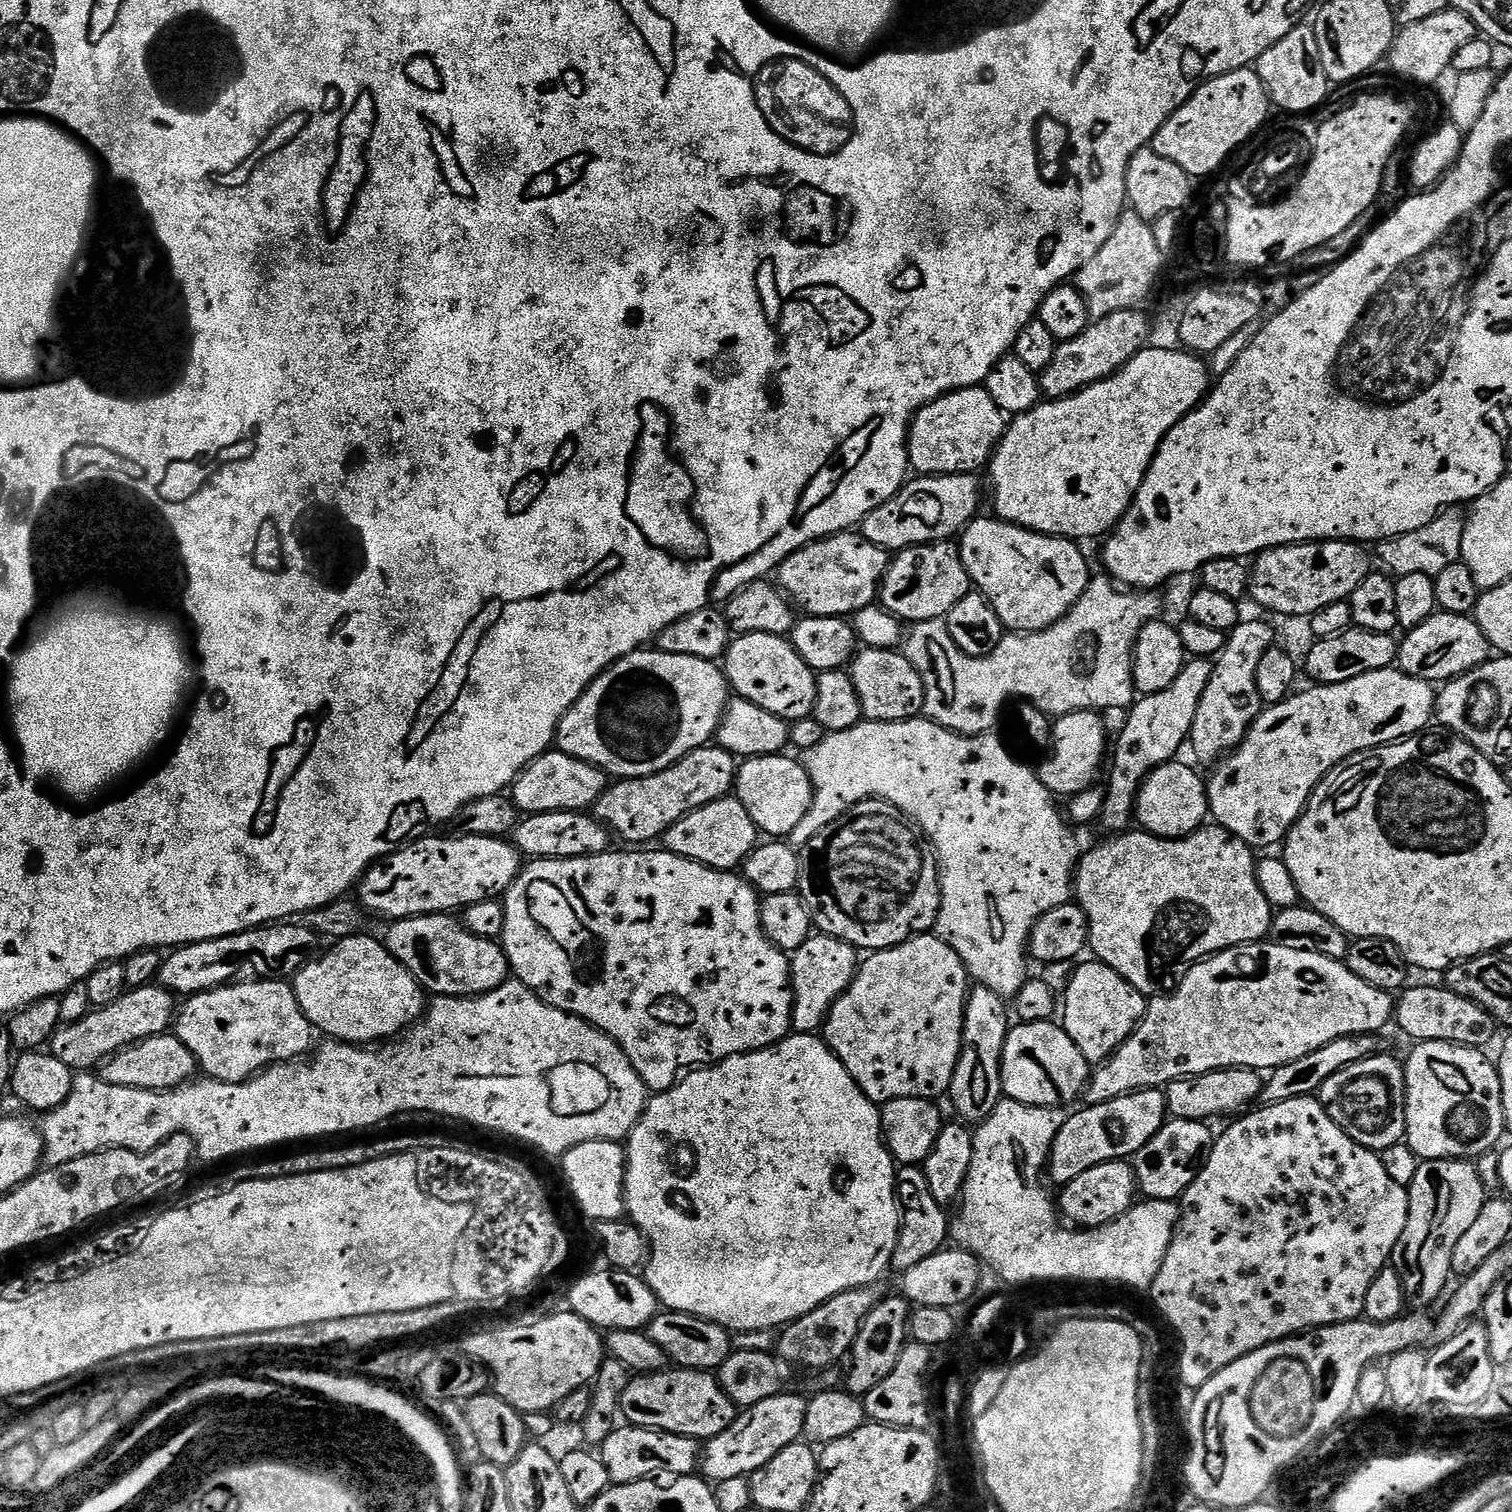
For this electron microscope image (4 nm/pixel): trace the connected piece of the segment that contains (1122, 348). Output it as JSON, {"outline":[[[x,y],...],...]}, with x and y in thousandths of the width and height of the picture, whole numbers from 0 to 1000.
{"outline":[[[745,204],[733,209],[728,209],[720,214],[716,221],[707,225],[702,225],[697,231],[697,237],[694,237],[694,242],[687,247],[688,263],[694,265],[702,265],[710,259],[720,257],[722,254],[736,249],[740,246],[750,234],[757,231],[759,226],[759,220],[763,217],[763,212],[757,205]]]}

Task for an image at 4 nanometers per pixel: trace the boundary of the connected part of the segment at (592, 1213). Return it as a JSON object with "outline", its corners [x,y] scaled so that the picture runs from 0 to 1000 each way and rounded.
{"outline":[[[394,754],[380,758],[372,765],[373,780],[381,796],[392,806],[409,807],[414,802],[414,759],[407,754]]]}

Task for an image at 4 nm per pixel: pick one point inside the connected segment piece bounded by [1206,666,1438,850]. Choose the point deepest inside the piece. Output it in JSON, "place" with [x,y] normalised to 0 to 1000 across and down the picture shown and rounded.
{"place":[831,524]}

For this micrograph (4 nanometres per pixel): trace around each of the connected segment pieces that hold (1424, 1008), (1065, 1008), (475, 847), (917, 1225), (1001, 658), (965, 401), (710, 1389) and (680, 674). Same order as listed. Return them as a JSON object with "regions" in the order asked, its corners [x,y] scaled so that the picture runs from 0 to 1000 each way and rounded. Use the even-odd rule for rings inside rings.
{"regions":[[[[956,652],[952,653],[934,653],[925,657],[922,664],[922,675],[934,689],[948,688],[957,690],[966,690],[968,693],[981,694],[989,685],[989,674],[979,664],[962,657]]],[[[724,634],[720,636],[711,641],[706,653],[702,657],[702,679],[705,684],[708,684],[710,692],[716,694],[720,704],[727,705],[735,701],[749,686],[749,681],[757,674],[758,659],[734,639]]],[[[284,552],[273,555],[272,557],[264,560],[258,566],[254,567],[253,569],[249,569],[245,574],[241,578],[241,581],[238,583],[237,585],[237,595],[239,599],[244,604],[248,604],[249,603],[251,606],[257,606],[257,609],[261,610],[263,608],[268,608],[269,606],[286,606],[288,603],[293,603],[294,604],[301,604],[302,602],[306,602],[312,599],[312,598],[315,598],[319,595],[327,595],[333,593],[335,590],[336,587],[340,584],[341,580],[344,579],[345,576],[345,564],[343,563],[341,558],[337,557],[335,555],[329,553],[308,553],[306,552],[301,554],[302,556],[293,556],[291,552]]],[[[597,771],[593,774],[593,788],[593,796],[597,799],[597,808],[594,820],[593,821],[592,819],[590,825],[590,839],[594,841],[599,841],[625,825],[628,816],[628,808],[627,803],[625,803],[626,801],[616,789],[614,782],[609,772]]],[[[728,380],[728,381],[723,380],[722,383],[720,383],[718,390],[716,393],[716,396],[713,396],[713,398],[711,401],[700,411],[697,411],[693,415],[690,415],[688,418],[675,418],[674,419],[665,420],[664,423],[660,427],[660,430],[657,430],[651,434],[642,434],[637,431],[631,425],[631,422],[628,422],[628,417],[624,410],[609,410],[604,412],[603,415],[601,415],[603,415],[601,418],[600,416],[599,423],[597,426],[597,431],[598,433],[601,435],[601,437],[607,443],[607,446],[611,452],[610,473],[614,476],[619,477],[619,478],[623,479],[624,481],[627,481],[630,484],[635,484],[637,487],[649,487],[655,485],[657,482],[658,482],[656,481],[658,480],[659,476],[661,475],[661,470],[664,468],[664,465],[665,465],[669,460],[675,460],[672,462],[681,466],[685,466],[696,475],[706,474],[709,471],[731,470],[730,468],[741,468],[741,470],[748,468],[753,462],[751,452],[749,448],[749,431],[751,429],[751,423],[754,417],[755,417],[760,411],[765,409],[765,408],[768,407],[767,397],[765,394],[765,392],[762,390],[742,390],[741,387],[736,384],[735,381],[732,380]]],[[[653,256],[634,257],[621,262],[618,266],[610,269],[603,276],[601,283],[601,306],[604,313],[609,315],[630,315],[637,312],[647,313],[656,304],[665,282],[665,273],[655,263]]],[[[449,903],[438,907],[419,909],[414,917],[414,922],[411,922],[410,933],[416,942],[456,950],[464,954],[478,948],[478,946],[485,942],[488,936],[486,927],[479,921],[476,912],[471,907]]],[[[421,430],[416,434],[413,434],[411,437],[404,439],[394,451],[382,462],[382,464],[372,475],[370,481],[368,482],[367,491],[370,497],[374,497],[375,500],[379,500],[383,503],[388,503],[390,505],[401,511],[403,514],[412,515],[413,516],[421,516],[423,513],[429,513],[433,511],[437,511],[443,507],[446,504],[448,504],[454,499],[459,496],[466,494],[473,487],[474,482],[476,480],[476,476],[479,474],[479,469],[483,465],[483,453],[481,447],[479,446],[476,438],[459,435],[454,433],[440,433],[436,430]]]]}

